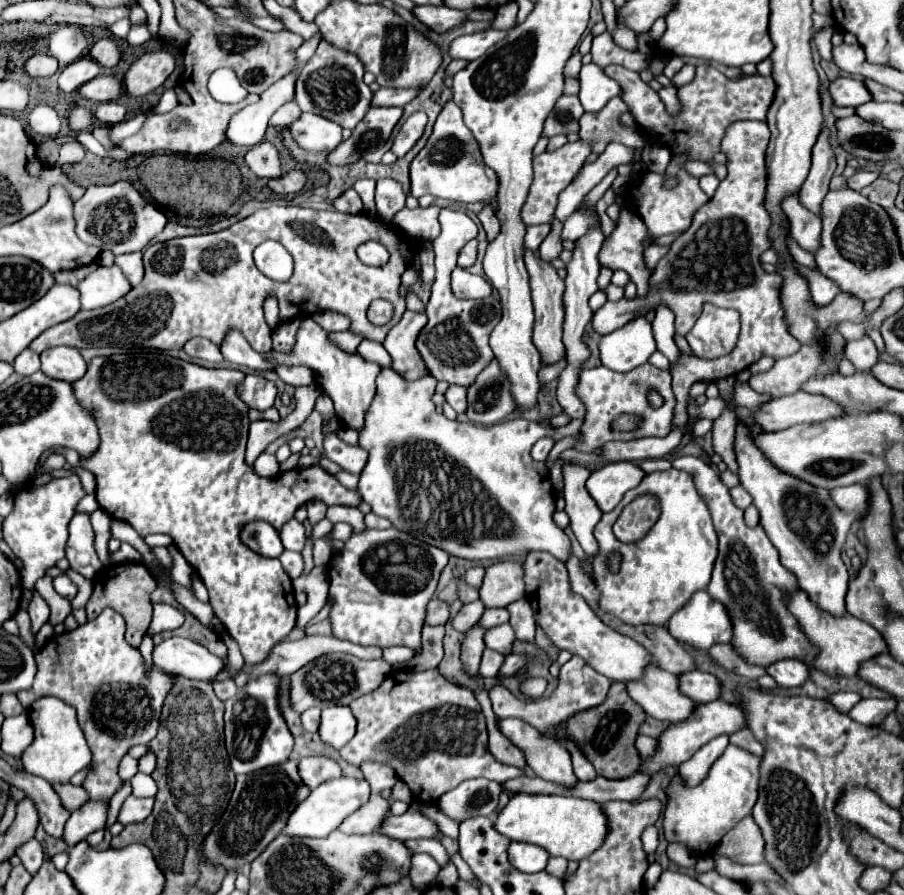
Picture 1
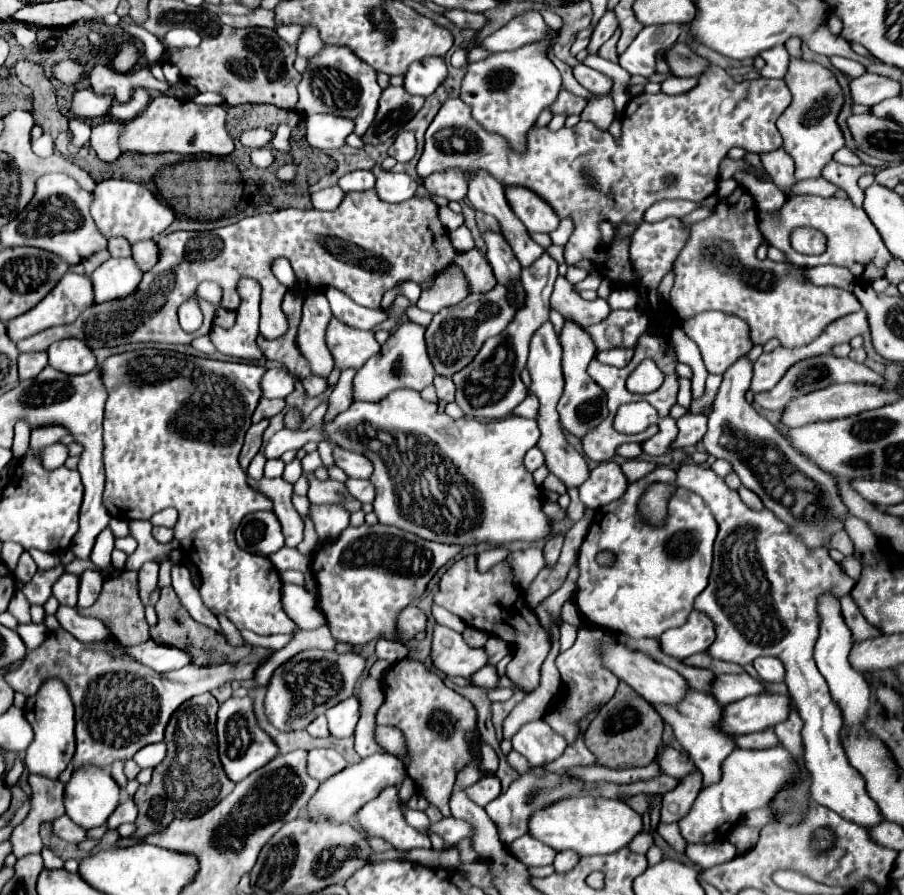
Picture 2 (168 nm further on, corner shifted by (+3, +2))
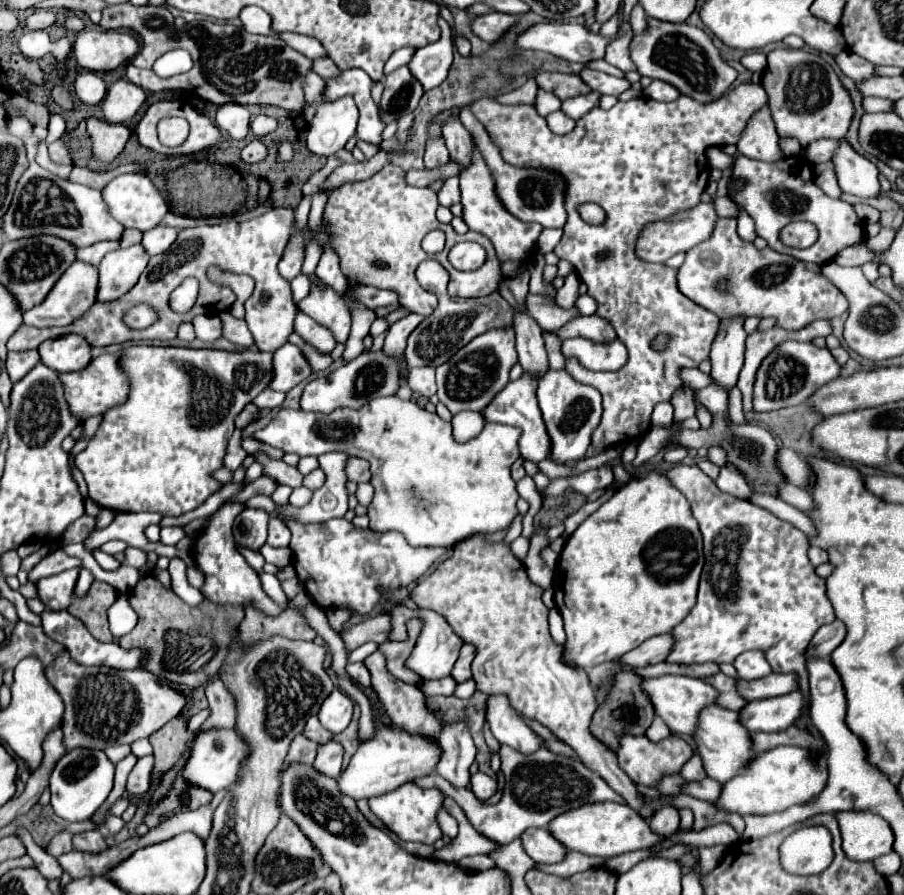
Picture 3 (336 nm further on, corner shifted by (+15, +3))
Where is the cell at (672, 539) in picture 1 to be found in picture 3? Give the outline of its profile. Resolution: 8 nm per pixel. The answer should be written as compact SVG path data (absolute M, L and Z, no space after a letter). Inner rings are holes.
M659 473L629 481L575 529L561 551L553 589L555 605L565 619L567 643L563 659L577 667L591 669L625 655L655 635L671 633L697 601L701 569L703 543L687 499Z

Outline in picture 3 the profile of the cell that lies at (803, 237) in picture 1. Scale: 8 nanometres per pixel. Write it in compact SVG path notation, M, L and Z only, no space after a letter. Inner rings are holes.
M767 105L749 119L749 125L741 133L741 141L737 143L737 151L761 161L777 161L783 157L779 149L779 135L775 131L773 119L769 117Z

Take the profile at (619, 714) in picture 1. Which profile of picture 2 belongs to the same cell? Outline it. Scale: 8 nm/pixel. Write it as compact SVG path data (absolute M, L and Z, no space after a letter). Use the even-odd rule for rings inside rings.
M619 682L615 696L597 712L597 718L591 720L591 724L585 730L585 746L595 752L597 764L621 770L621 768L641 768L653 762L657 748L661 744L661 732L663 732L663 720L655 712L645 698L641 698L633 688L629 688L625 682Z

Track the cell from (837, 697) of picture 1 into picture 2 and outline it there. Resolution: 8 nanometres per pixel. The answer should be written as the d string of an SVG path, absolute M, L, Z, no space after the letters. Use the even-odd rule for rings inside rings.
M681 464L677 470L677 486L707 500L719 524L709 586L695 598L695 608L707 612L715 622L717 638L707 652L713 658L741 666L753 664L753 660L761 656L777 656L783 660L787 670L785 684L805 722L801 736L805 744L805 766L811 774L811 800L859 826L873 828L881 824L881 812L877 804L873 804L873 798L869 798L865 780L853 770L839 742L839 730L843 726L841 708L833 702L829 686L825 686L825 678L813 660L813 648L819 636L815 598L825 590L831 590L839 598L847 594L855 582L841 572L825 548L809 550L801 538L791 534L767 508L761 512L747 508L739 494L729 490L723 478L709 466Z

